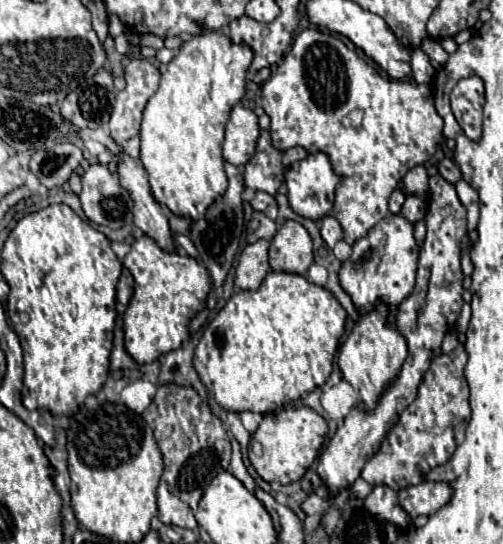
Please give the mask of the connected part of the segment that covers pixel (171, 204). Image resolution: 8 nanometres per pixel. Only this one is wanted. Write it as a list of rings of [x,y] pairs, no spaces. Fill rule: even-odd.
[[[202,27],[200,35],[192,35],[182,43],[178,55],[168,63],[166,73],[160,79],[158,91],[150,97],[144,109],[140,129],[140,159],[148,171],[150,187],[156,201],[164,203],[176,215],[200,219],[206,213],[208,205],[226,189],[222,159],[224,127],[228,123],[232,107],[246,93],[246,73],[252,57],[254,53],[252,49],[248,49],[248,45],[238,45],[226,33]]]

